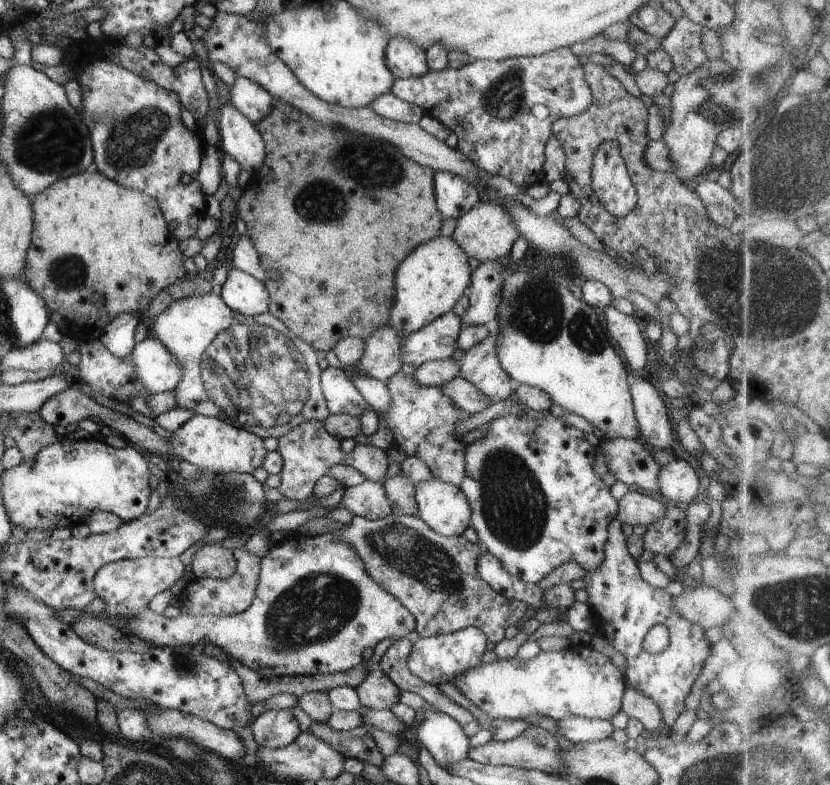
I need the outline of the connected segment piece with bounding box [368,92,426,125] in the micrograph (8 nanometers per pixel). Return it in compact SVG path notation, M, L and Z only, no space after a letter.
M391 92L373 99L368 108L384 118L411 125L419 124L420 119L426 114L423 108L400 100Z

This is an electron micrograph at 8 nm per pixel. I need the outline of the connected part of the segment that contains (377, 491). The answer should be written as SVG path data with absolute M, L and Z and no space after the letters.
M364 481L346 488L340 507L371 521L382 520L391 512L391 502L382 481Z

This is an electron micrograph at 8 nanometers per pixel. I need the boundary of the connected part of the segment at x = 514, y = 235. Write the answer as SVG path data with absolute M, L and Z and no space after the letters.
M481 200L476 206L459 216L452 238L469 257L473 256L483 263L509 254L512 244L520 235L513 216L499 202Z

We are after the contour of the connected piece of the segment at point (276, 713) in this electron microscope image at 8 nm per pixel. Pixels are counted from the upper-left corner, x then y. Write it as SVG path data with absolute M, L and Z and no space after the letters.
M271 709L249 726L260 747L281 749L292 744L301 733L298 721L288 709Z

